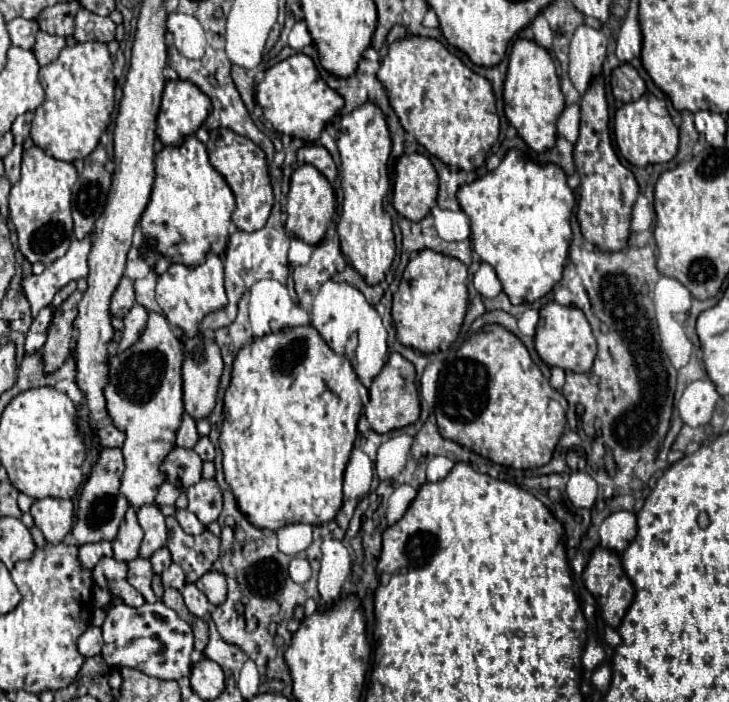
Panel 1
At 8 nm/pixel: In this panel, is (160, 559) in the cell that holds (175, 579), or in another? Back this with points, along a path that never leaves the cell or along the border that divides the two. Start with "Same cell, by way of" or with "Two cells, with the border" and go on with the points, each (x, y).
Two cells, with the border (160, 575), (166, 568), (168, 568), (168, 566), (170, 566), (170, 564), (173, 563)

